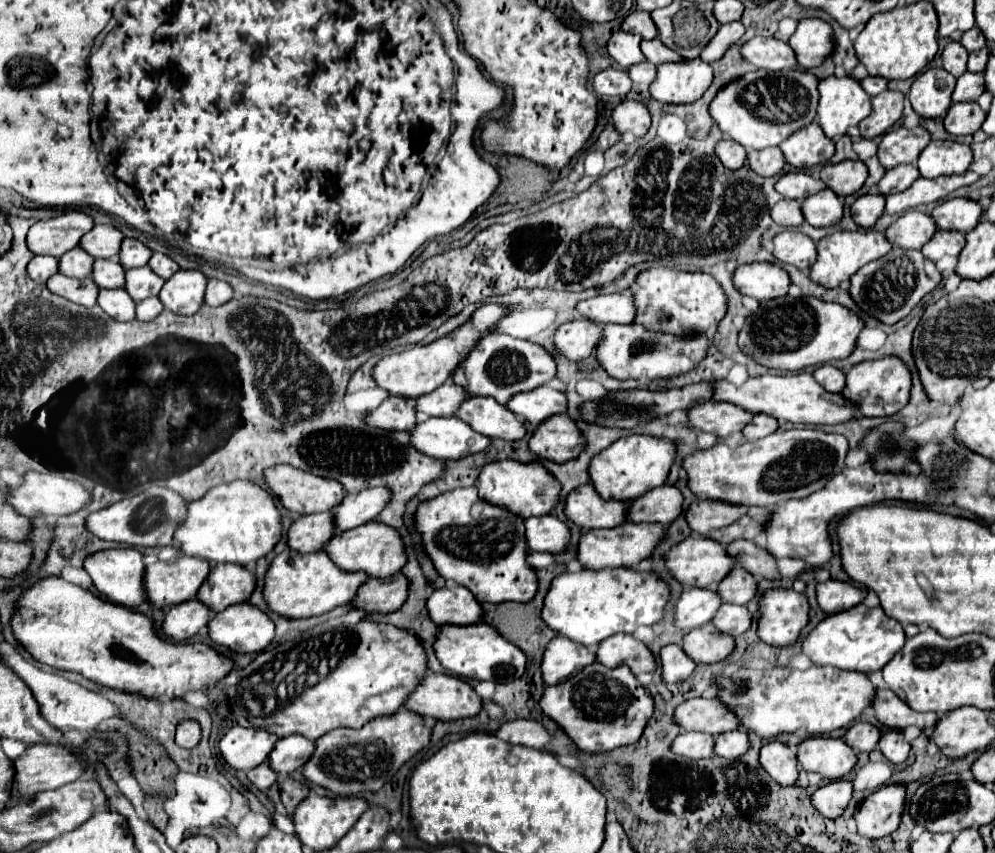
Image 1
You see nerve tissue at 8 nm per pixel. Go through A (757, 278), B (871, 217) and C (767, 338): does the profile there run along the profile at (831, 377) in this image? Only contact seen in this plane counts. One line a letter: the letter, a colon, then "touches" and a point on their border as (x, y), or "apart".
A: apart
B: apart
C: touches (826, 363)

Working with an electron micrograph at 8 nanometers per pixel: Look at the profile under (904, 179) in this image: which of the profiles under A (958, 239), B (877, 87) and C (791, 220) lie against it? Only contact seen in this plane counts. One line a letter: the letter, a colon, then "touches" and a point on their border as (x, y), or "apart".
A: apart
B: apart
C: apart

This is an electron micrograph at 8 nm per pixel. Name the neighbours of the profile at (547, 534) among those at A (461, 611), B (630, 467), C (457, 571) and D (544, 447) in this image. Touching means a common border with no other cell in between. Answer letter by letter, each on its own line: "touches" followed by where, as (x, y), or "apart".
A: apart
B: apart
C: touches (524, 536)
D: apart

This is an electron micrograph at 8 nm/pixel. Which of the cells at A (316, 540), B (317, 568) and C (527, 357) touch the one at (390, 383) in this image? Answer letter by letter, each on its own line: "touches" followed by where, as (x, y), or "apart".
A: apart
B: apart
C: touches (469, 353)

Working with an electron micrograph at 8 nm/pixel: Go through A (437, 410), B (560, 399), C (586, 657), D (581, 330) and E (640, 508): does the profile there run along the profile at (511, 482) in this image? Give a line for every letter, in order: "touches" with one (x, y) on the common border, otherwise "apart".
A: apart
B: apart
C: apart
D: apart
E: apart

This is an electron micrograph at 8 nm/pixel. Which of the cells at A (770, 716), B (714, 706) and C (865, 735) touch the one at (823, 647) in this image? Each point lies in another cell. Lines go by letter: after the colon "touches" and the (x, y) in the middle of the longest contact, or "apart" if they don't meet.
A: touches (850, 671)
B: apart
C: apart

